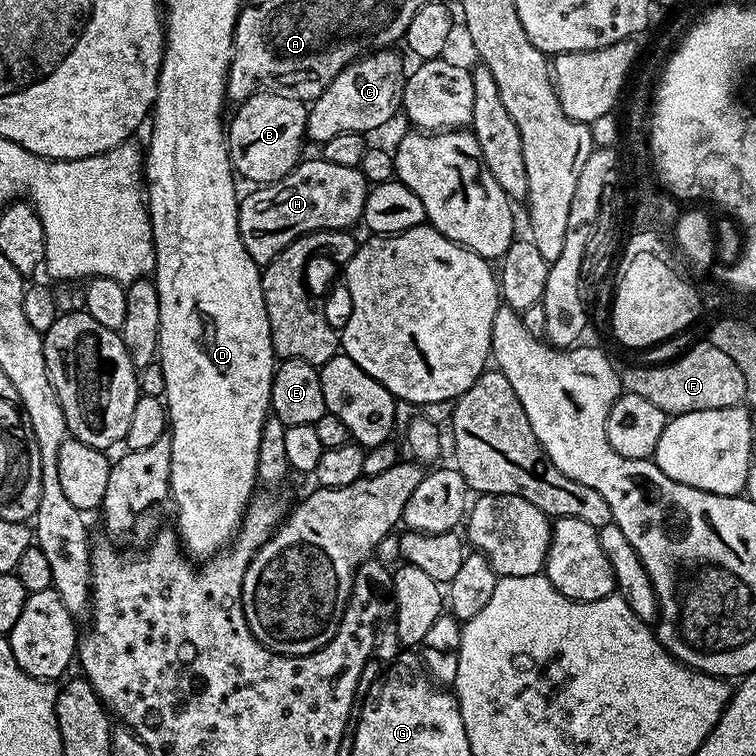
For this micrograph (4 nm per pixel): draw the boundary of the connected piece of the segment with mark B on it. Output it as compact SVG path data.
M256 92L239 105L240 108L226 124L226 139L228 142L228 157L232 163L233 173L237 177L245 176L256 186L273 184L296 169L302 159L304 144L308 135L308 108L305 101L286 98L273 92Z

